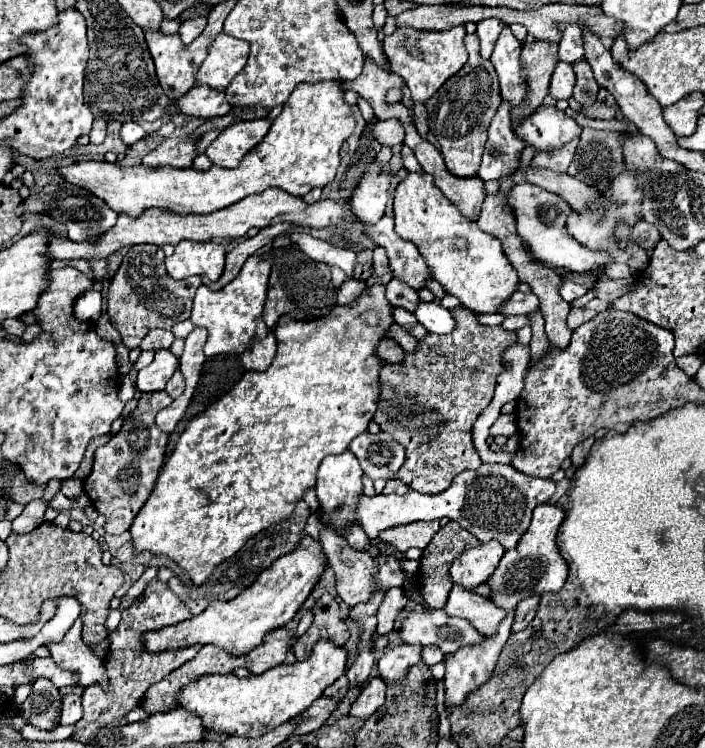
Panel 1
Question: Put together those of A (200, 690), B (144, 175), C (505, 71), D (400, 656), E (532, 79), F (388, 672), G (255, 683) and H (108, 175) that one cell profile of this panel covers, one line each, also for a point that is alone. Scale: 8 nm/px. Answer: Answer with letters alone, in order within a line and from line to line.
A G
B H
C
D F
E

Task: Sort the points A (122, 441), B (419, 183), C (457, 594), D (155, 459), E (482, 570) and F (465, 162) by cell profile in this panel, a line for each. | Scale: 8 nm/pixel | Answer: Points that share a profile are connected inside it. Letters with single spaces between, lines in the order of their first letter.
A D
B
C
E
F

